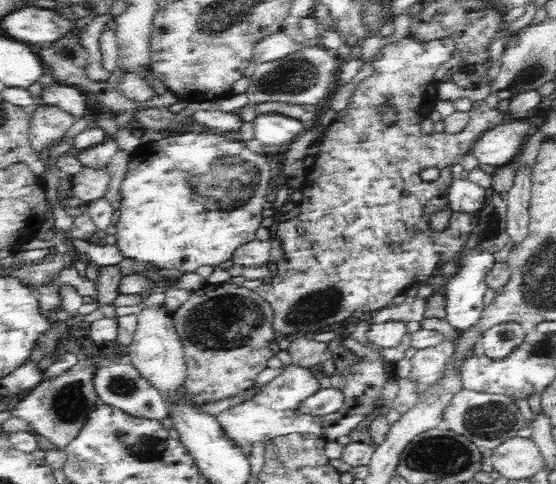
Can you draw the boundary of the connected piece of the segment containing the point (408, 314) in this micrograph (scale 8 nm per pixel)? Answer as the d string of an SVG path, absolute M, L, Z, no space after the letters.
M404 297L402 303L398 305L388 304L382 309L374 311L371 316L372 323L387 321L422 321L427 306L427 299L421 297Z

